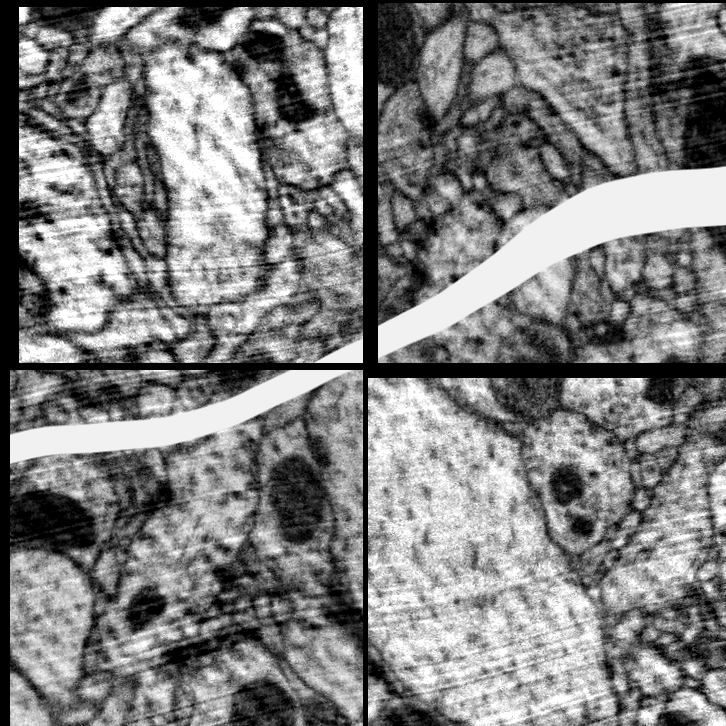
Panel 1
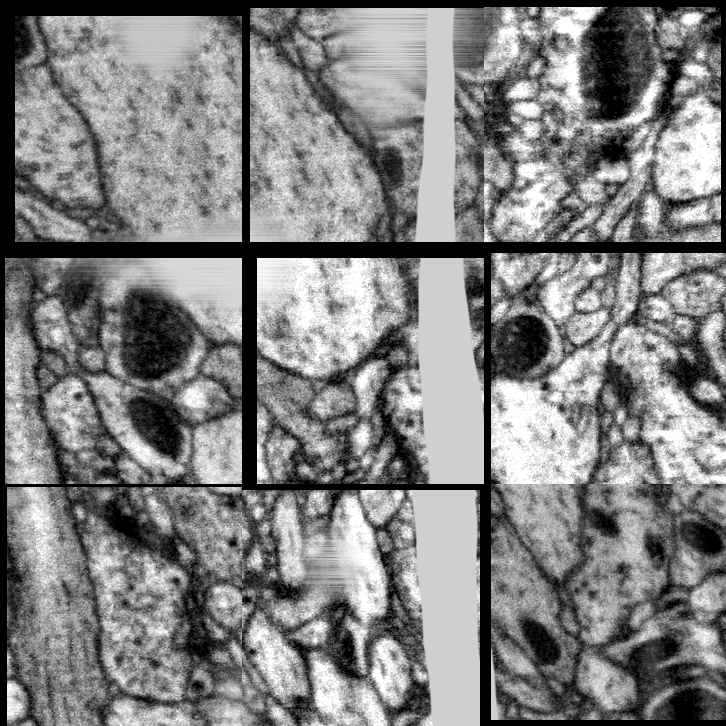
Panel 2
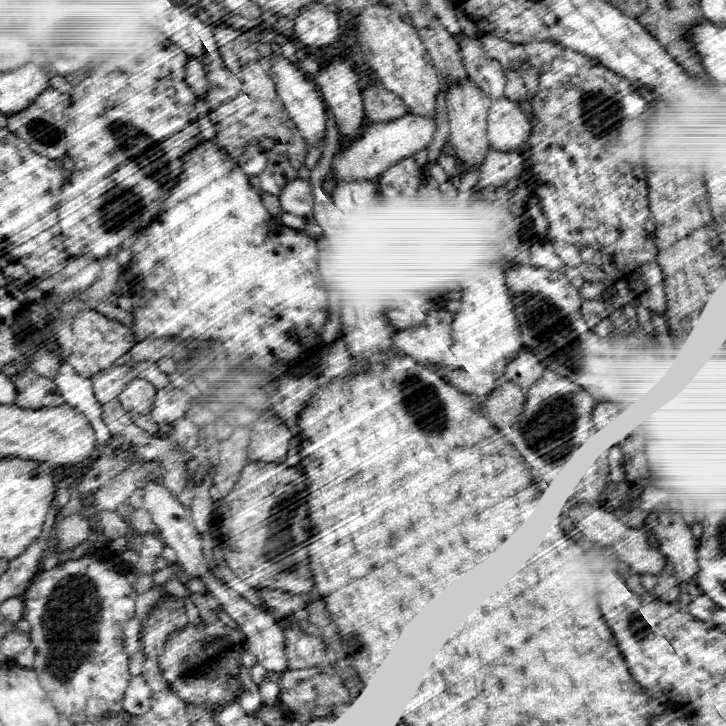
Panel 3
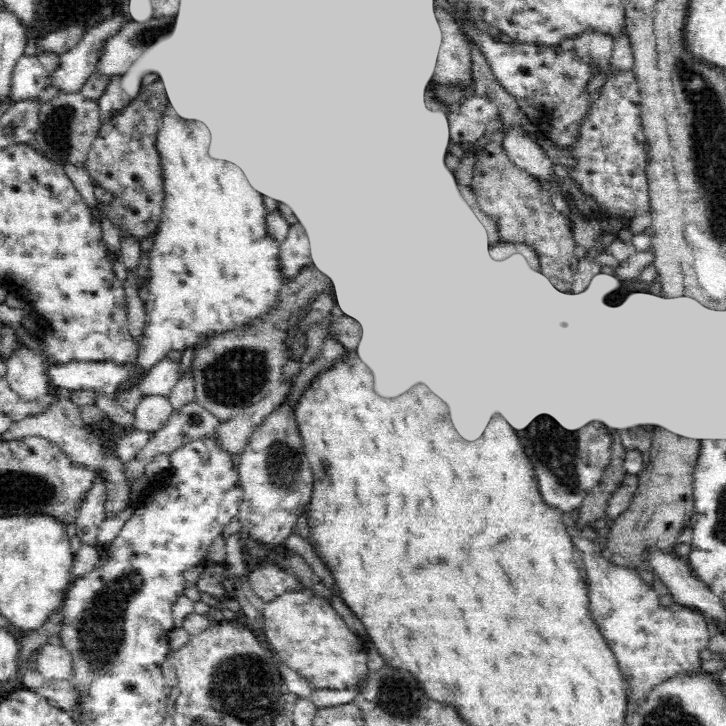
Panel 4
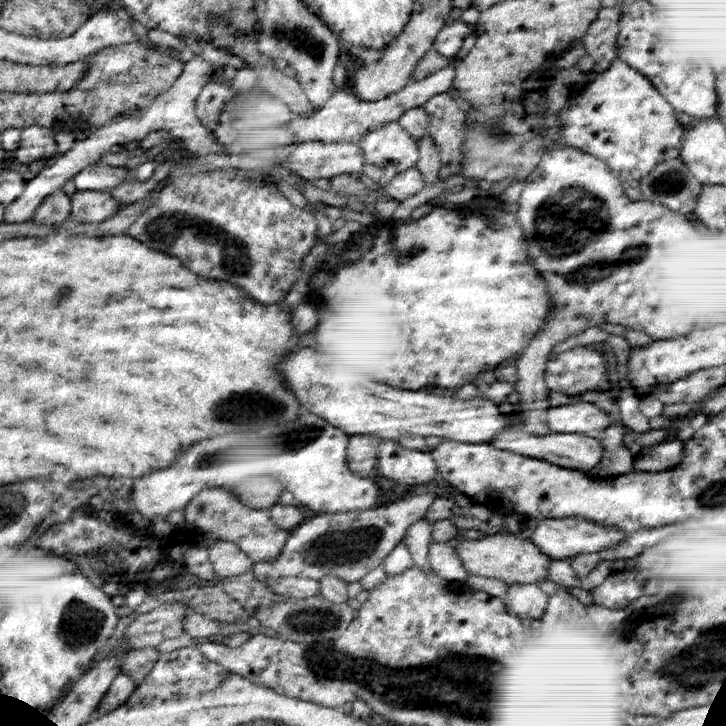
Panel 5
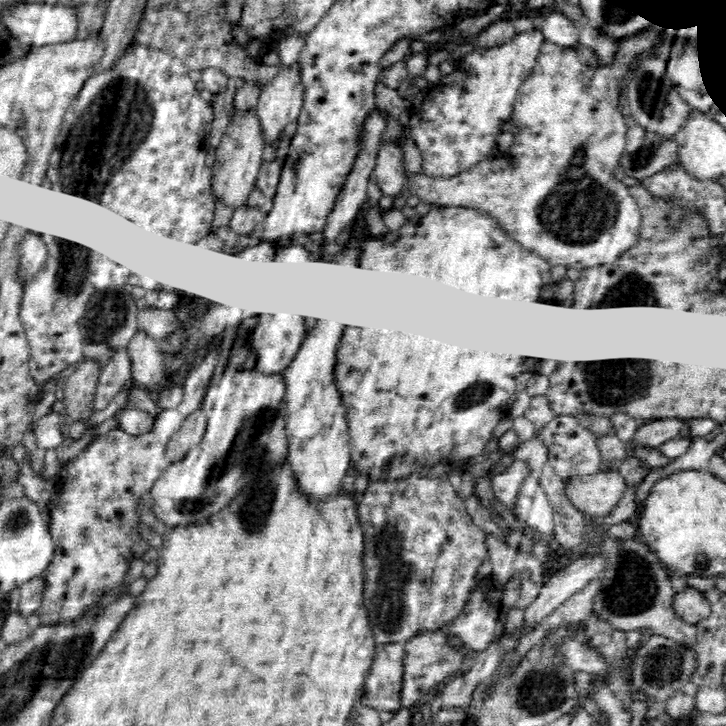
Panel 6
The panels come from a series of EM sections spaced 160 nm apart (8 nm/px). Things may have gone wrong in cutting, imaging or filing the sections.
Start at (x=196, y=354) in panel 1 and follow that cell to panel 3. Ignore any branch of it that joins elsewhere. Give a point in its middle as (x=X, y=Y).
(x=107, y=387)

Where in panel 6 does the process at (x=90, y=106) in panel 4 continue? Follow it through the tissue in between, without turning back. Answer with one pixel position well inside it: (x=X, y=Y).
(x=647, y=154)

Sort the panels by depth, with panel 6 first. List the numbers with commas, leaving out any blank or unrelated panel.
6, 5, 3, 2, 4, 1

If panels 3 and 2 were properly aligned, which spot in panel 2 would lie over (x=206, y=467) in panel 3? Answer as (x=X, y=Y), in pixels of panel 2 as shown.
(x=499, y=230)

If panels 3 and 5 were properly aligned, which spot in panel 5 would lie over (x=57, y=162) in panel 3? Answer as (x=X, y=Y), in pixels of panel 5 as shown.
(x=641, y=179)

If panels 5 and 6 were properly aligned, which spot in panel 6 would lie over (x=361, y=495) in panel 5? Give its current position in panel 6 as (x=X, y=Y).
(x=237, y=333)

